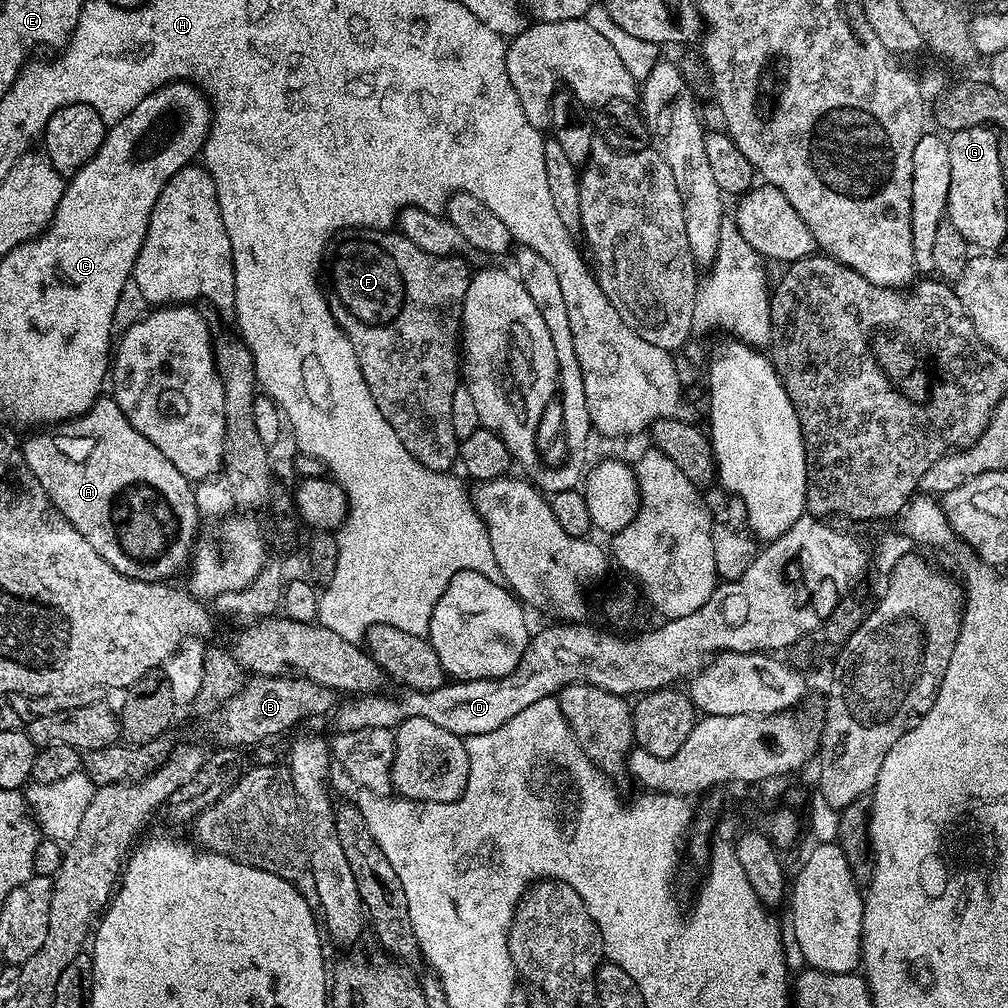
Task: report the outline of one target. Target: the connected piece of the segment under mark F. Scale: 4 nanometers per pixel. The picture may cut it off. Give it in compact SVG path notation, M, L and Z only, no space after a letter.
M356 230L344 238L340 245L335 245L336 257L332 260L334 303L331 310L336 323L350 338L366 384L370 386L370 394L378 410L382 410L382 418L386 418L394 434L398 434L402 446L406 446L426 470L451 473L452 467L458 464L460 440L454 434L450 414L454 390L462 376L458 341L462 336L464 299L474 275L473 269L468 269L463 255L426 254L426 250L414 246L410 238L396 230Z

